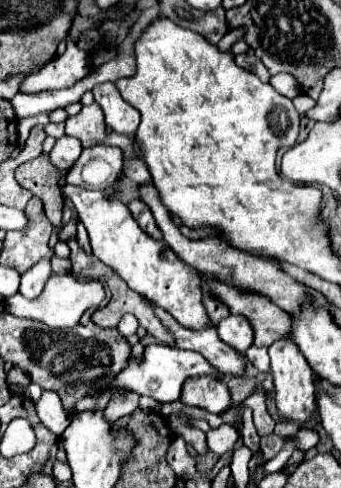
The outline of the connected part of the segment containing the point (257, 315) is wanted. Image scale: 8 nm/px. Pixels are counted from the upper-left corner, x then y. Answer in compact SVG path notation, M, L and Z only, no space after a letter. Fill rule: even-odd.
M205 279L209 291L217 291L233 315L245 315L255 331L257 347L269 347L279 339L291 339L291 317L285 315L279 307L273 307L269 299L263 295L237 295L233 287L225 287L225 283L213 283L213 279Z

